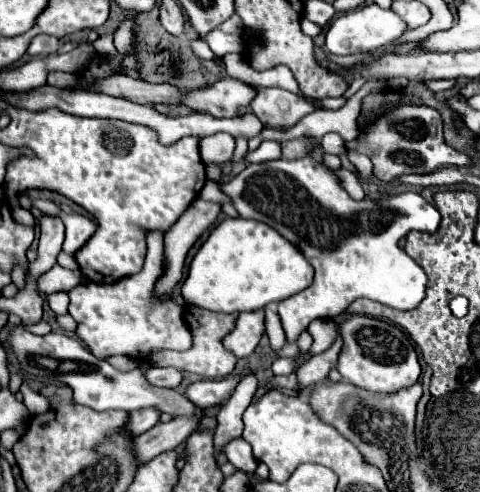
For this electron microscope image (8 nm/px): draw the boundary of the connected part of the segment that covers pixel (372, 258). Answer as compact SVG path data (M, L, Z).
M312 157L248 165L232 181L218 183L218 187L236 207L240 217L274 227L302 251L316 271L310 289L278 303L278 315L282 319L288 343L296 343L298 335L310 325L310 321L342 315L346 307L360 297L400 311L416 309L426 297L428 277L424 269L398 245L402 235L408 235L412 229L430 229L428 233L438 231L438 209L418 193L406 191L384 199L380 211L380 203L368 197L354 201L338 185L338 179Z

